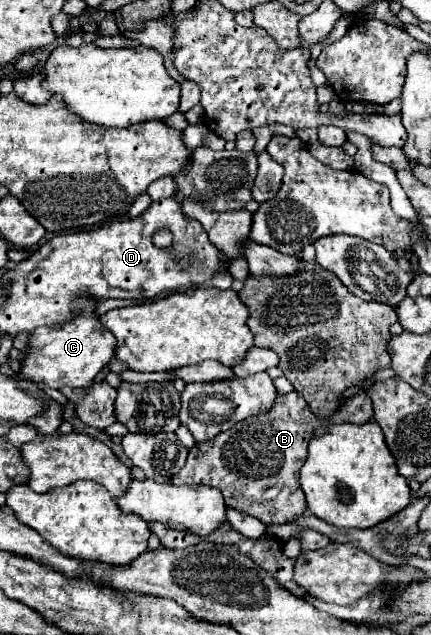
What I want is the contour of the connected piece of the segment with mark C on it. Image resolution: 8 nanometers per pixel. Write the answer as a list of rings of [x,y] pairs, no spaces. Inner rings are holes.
[[[77,298],[73,310],[75,318],[71,322],[65,322],[61,328],[35,330],[31,334],[31,350],[21,362],[21,372],[35,384],[45,384],[49,388],[89,388],[93,386],[95,376],[115,358],[117,340],[107,328],[101,326],[95,312],[97,302],[93,302],[93,298]]]

